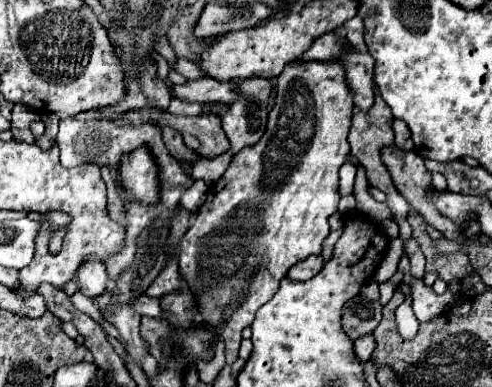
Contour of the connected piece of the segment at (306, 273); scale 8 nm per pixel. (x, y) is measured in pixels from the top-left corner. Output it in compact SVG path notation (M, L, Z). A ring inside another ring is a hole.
M313 255L309 259L303 259L301 263L293 265L287 273L289 279L295 279L295 281L305 281L305 279L311 279L313 275L317 275L321 271L321 265L323 265L323 257L321 255Z

